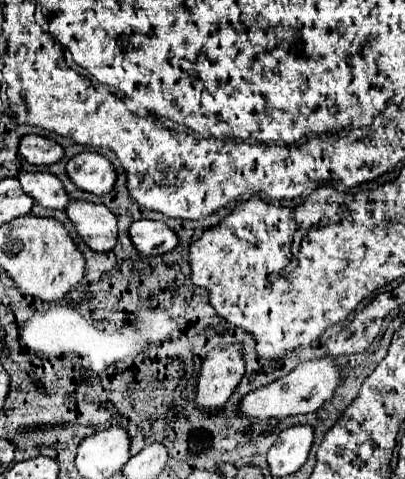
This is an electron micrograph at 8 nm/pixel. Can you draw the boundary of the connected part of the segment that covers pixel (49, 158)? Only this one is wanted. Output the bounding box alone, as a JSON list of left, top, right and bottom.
[19,135,65,165]

